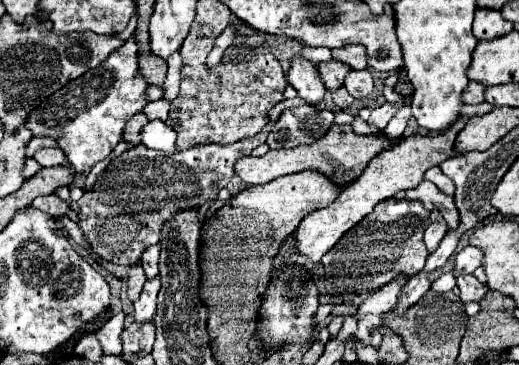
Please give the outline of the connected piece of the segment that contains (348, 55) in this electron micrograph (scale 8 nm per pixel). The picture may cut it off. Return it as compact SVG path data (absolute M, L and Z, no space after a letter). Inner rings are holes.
M344 45L340 49L332 49L332 59L346 63L352 69L364 69L366 65L366 49L362 45Z

